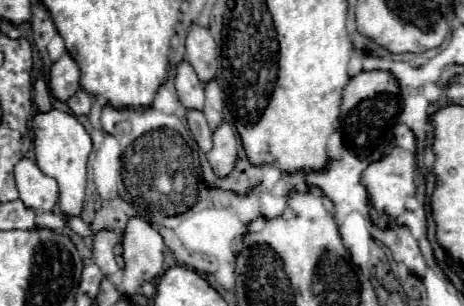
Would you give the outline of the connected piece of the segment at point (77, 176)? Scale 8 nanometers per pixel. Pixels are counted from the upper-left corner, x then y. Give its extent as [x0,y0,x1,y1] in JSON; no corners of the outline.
[33,110,91,216]

